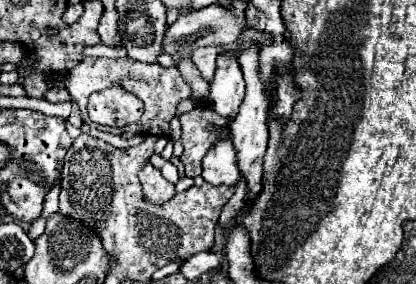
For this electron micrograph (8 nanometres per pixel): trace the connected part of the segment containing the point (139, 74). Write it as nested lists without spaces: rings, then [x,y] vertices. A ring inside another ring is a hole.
[[[128,56],[126,58],[118,58],[118,60],[110,60],[110,58],[84,58],[84,60],[80,60],[80,64],[76,64],[76,68],[72,68],[72,72],[68,72],[68,76],[66,76],[66,88],[68,88],[70,96],[78,102],[84,123],[92,128],[97,128],[114,135],[121,135],[127,131],[131,131],[138,132],[138,134],[168,136],[170,134],[170,120],[174,118],[178,102],[184,100],[184,98],[192,98],[190,84],[180,76],[178,68],[164,68],[160,64],[142,64],[142,62],[136,62],[136,60],[128,60]],[[120,84],[124,86],[124,90],[132,92],[134,96],[138,96],[144,102],[142,120],[138,120],[136,124],[130,124],[122,128],[106,127],[92,122],[88,116],[88,112],[86,112],[88,96],[92,92],[102,90],[102,88],[120,86]]]

